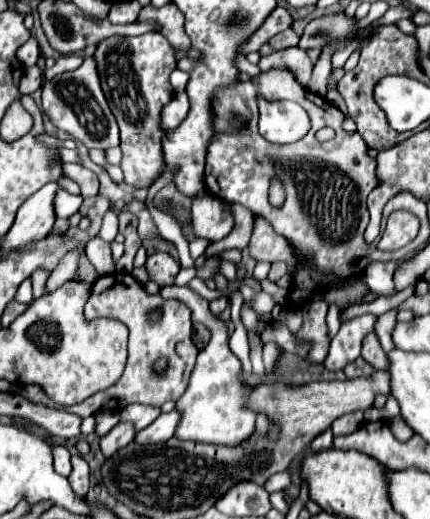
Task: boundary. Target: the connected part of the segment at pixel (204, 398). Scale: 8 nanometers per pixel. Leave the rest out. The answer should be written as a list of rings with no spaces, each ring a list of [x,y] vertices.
[[[154,282],[142,285],[148,293],[160,293],[163,299],[181,299],[191,309],[193,321],[205,325],[211,331],[209,343],[197,357],[187,391],[175,405],[175,409],[181,413],[175,437],[209,443],[209,445],[241,445],[243,441],[247,441],[247,437],[251,437],[255,429],[255,413],[247,409],[247,397],[251,395],[253,389],[241,377],[241,361],[229,349],[227,325],[209,311],[209,301],[205,301],[203,297],[199,297],[195,291],[187,287],[167,285],[167,287],[159,288]]]

